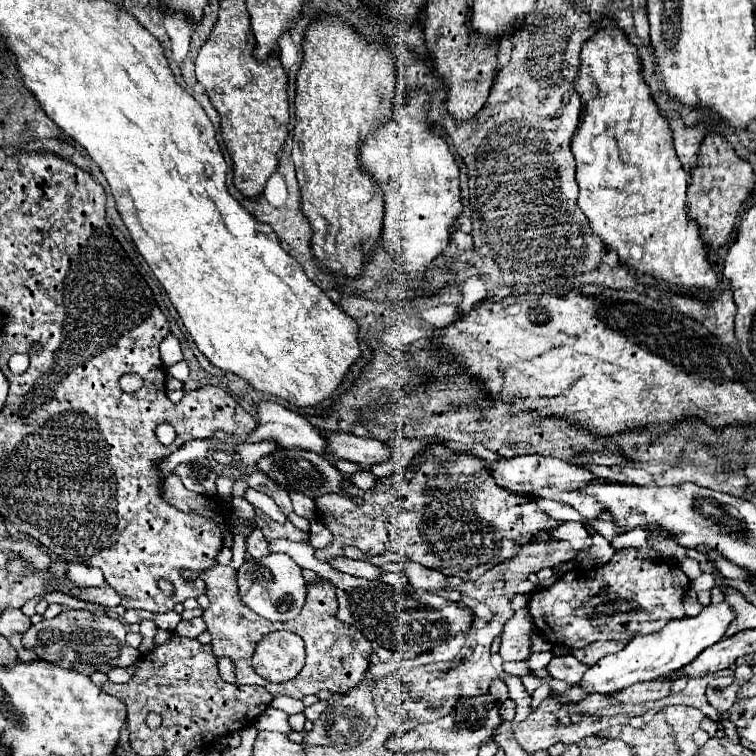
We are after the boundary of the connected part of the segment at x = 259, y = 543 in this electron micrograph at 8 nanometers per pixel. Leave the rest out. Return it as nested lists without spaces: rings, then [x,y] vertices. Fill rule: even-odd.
[[[255,528],[255,530],[247,536],[245,546],[247,546],[247,552],[249,552],[253,558],[263,558],[263,556],[269,554],[269,550],[267,550],[267,540],[265,540],[265,536],[261,534],[259,528]]]

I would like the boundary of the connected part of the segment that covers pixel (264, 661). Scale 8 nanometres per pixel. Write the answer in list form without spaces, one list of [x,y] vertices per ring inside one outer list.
[[[275,632],[259,642],[253,654],[253,668],[269,682],[293,680],[305,662],[305,646],[297,634]]]

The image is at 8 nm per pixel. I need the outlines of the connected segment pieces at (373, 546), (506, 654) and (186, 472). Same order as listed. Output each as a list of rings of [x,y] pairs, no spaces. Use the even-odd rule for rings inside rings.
[[[433,444],[427,448],[427,458],[423,456],[423,452],[419,452],[419,456],[421,456],[421,462],[417,468],[417,476],[411,474],[409,478],[405,470],[397,470],[399,474],[379,478],[379,482],[369,490],[357,488],[349,476],[343,476],[345,478],[343,494],[329,492],[315,498],[317,518],[333,534],[331,544],[327,544],[321,550],[315,550],[315,558],[319,558],[321,562],[331,562],[333,558],[343,556],[345,546],[355,546],[367,556],[399,552],[399,554],[407,554],[411,562],[417,562],[431,570],[439,570],[447,576],[477,580],[493,566],[517,556],[521,546],[539,538],[539,534],[543,532],[549,534],[561,524],[559,520],[545,516],[545,512],[539,510],[527,496],[501,494],[501,504],[499,504],[497,488],[501,486],[495,482],[491,468],[473,454],[459,454],[449,450],[445,444]],[[355,496],[361,496],[365,500],[363,506],[353,504]]]
[[[527,608],[515,612],[501,632],[501,658],[503,660],[529,660],[531,656],[533,622]]]
[[[209,458],[179,464],[175,468],[175,474],[179,476],[179,480],[183,482],[183,486],[187,490],[207,494],[207,496],[213,496],[217,492],[215,482],[217,482],[219,474],[217,474],[217,470],[215,470],[215,466],[211,464]]]

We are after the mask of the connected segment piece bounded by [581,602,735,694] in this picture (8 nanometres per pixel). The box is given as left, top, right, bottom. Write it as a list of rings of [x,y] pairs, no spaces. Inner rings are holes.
[[[727,602],[721,604],[709,604],[705,606],[695,618],[683,618],[683,620],[671,620],[667,626],[663,626],[655,634],[647,636],[635,636],[627,648],[623,648],[617,654],[609,654],[601,658],[595,666],[587,670],[587,674],[581,680],[581,688],[585,692],[599,692],[599,694],[613,694],[617,690],[623,690],[635,682],[655,680],[655,678],[667,678],[667,674],[687,666],[693,662],[705,648],[719,642],[727,630],[727,626],[733,622],[735,612]]]

